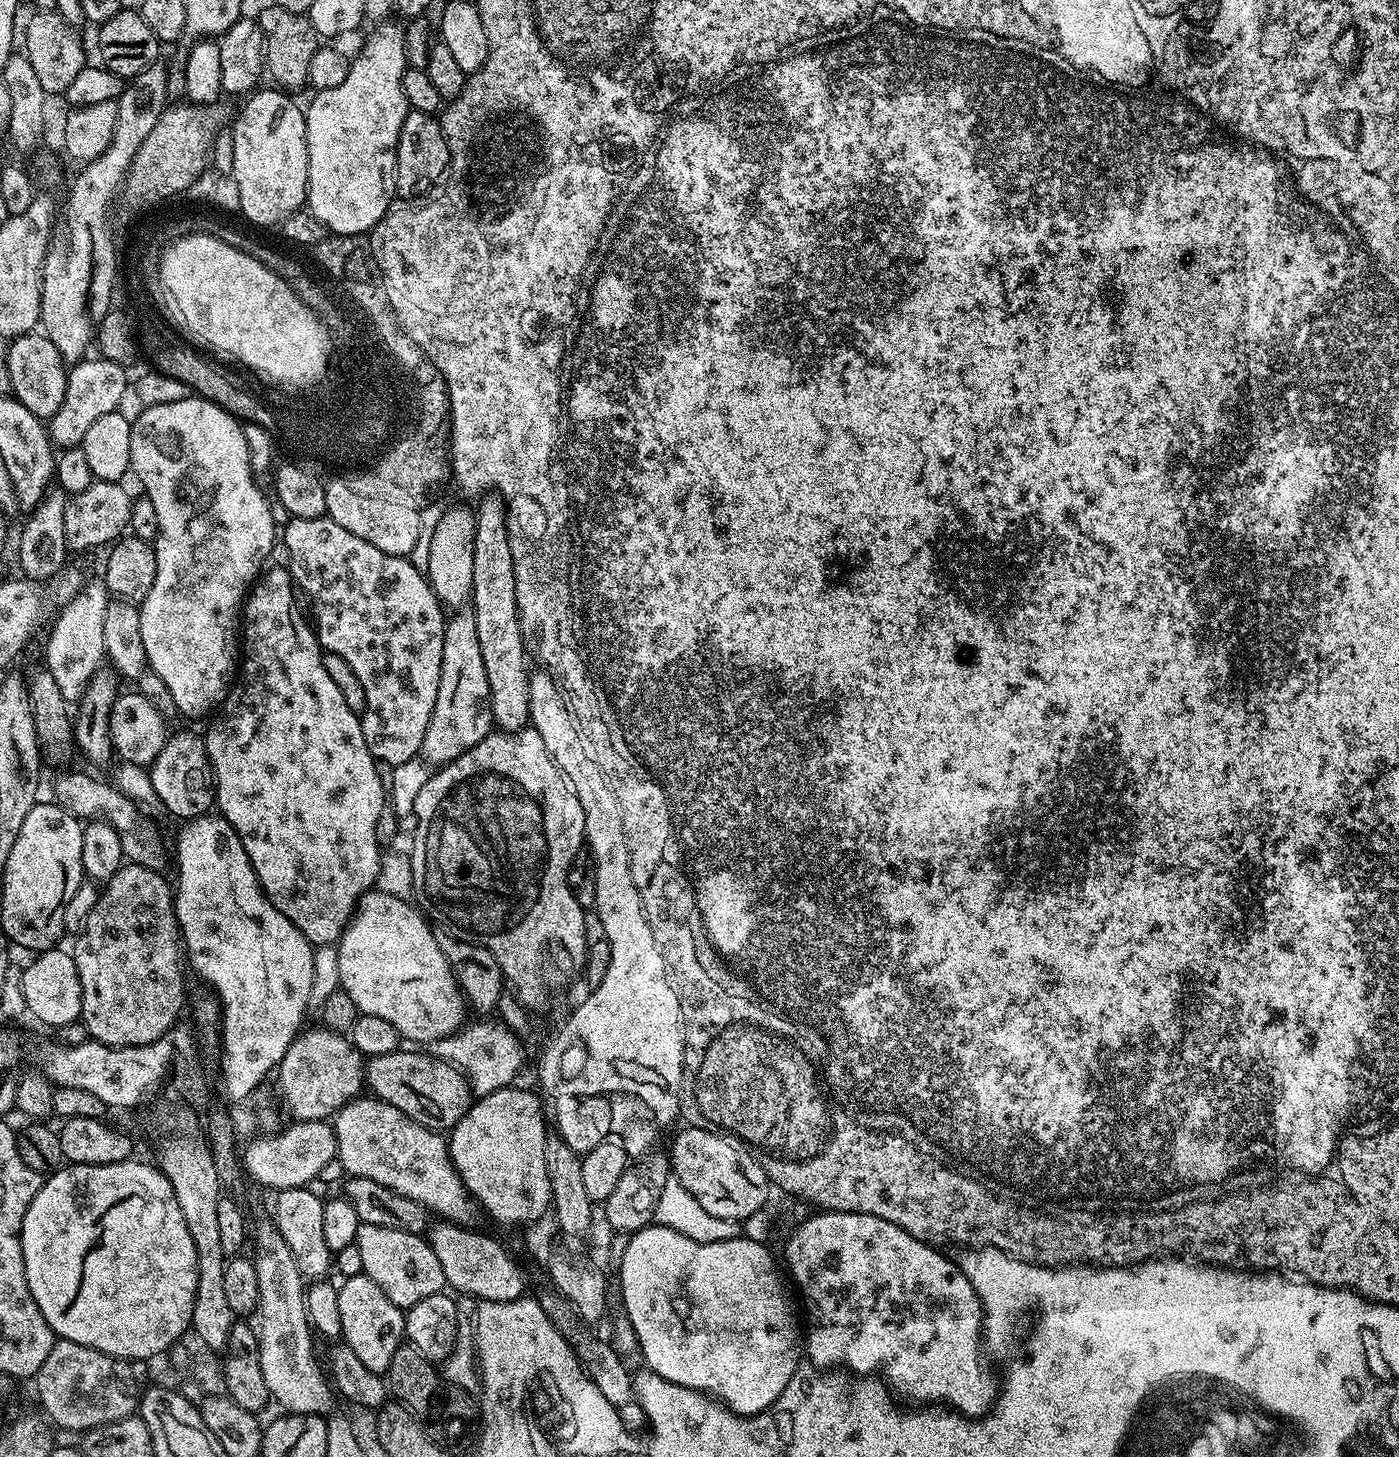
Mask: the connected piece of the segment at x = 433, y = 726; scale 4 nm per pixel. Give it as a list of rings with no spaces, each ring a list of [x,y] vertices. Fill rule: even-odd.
[[[471,607],[457,608],[447,617],[444,626],[442,674],[438,682],[438,698],[434,702],[434,714],[430,714],[430,726],[426,726],[426,738],[422,738],[420,756],[429,765],[446,765],[451,760],[466,754],[466,750],[478,746],[478,742],[482,742],[482,738],[486,738],[493,728],[490,684],[486,682],[486,666],[482,663],[482,650],[478,647],[478,622],[474,622]]]

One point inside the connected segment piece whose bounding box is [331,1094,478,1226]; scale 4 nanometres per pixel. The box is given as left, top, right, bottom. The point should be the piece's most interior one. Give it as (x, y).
(374, 1140)

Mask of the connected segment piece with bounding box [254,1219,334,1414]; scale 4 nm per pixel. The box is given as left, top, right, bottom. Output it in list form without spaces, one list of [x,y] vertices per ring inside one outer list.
[[[271,1219],[264,1220],[254,1230],[256,1256],[254,1263],[258,1270],[258,1294],[260,1306],[258,1335],[260,1338],[260,1361],[262,1378],[266,1378],[266,1390],[273,1401],[281,1404],[285,1413],[311,1412],[328,1414],[332,1408],[333,1387],[329,1377],[316,1361],[316,1346],[312,1342],[314,1329],[308,1322],[308,1311],[304,1301],[306,1278],[290,1254],[290,1246],[282,1238]]]

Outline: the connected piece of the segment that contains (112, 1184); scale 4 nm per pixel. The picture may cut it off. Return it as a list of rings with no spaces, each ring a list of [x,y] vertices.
[[[129,1158],[117,1164],[68,1164],[51,1173],[41,1183],[38,1194],[34,1194],[34,1202],[30,1202],[30,1210],[26,1210],[26,1218],[22,1218],[20,1241],[30,1294],[34,1294],[34,1302],[38,1302],[38,1310],[42,1310],[42,1318],[46,1318],[46,1322],[59,1339],[90,1346],[99,1352],[116,1356],[119,1360],[148,1362],[151,1361],[151,1356],[160,1356],[164,1351],[167,1353],[173,1347],[171,1344],[184,1331],[186,1333],[189,1331],[198,1286],[198,1270],[194,1254],[194,1238],[190,1238],[190,1230],[186,1230],[186,1218],[182,1218],[182,1209],[178,1206],[178,1198],[174,1198],[174,1190],[170,1182],[159,1167],[152,1165],[151,1168],[150,1165],[136,1159]]]

